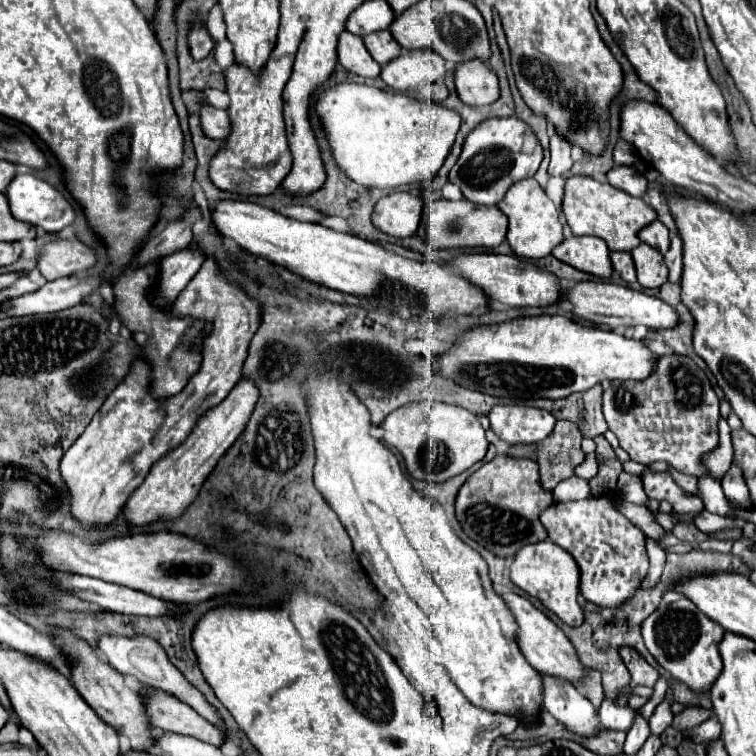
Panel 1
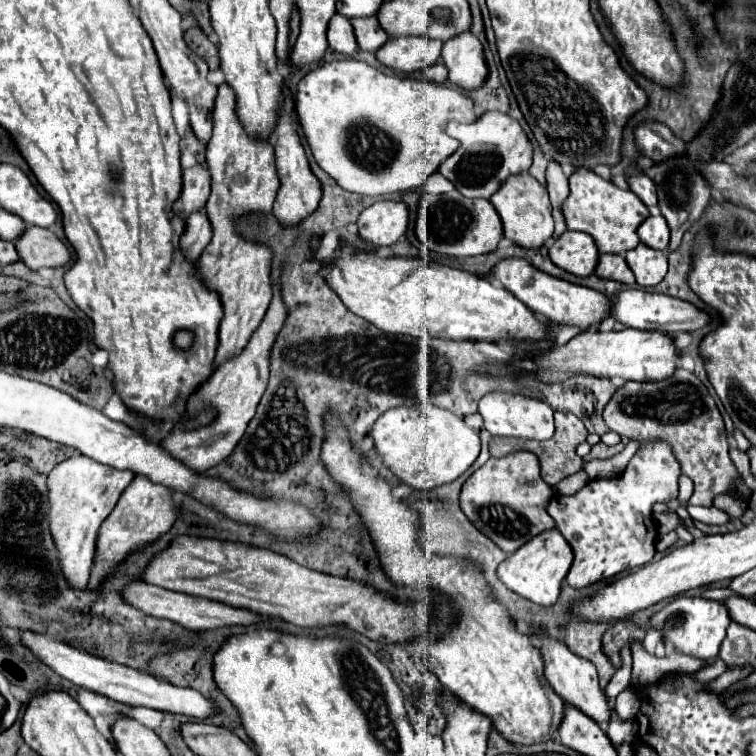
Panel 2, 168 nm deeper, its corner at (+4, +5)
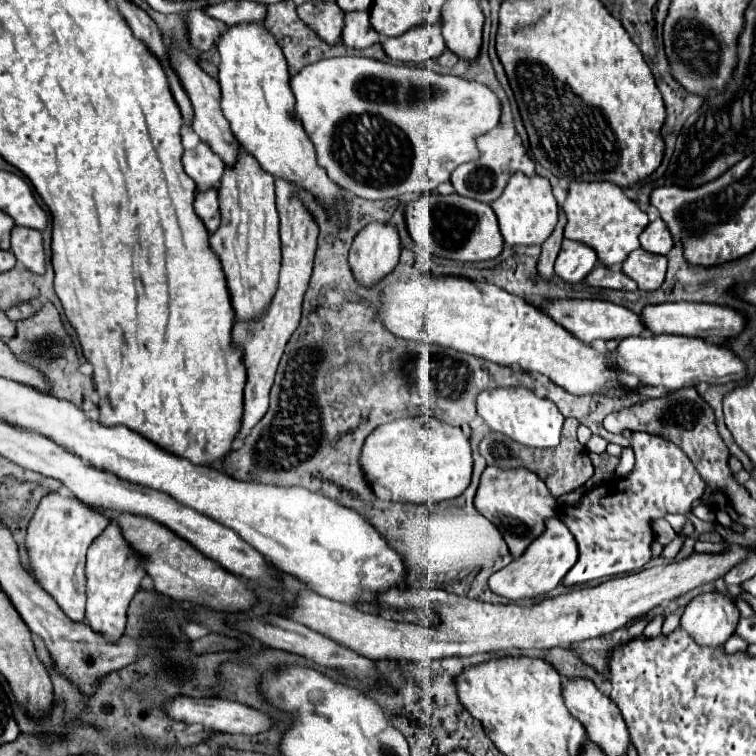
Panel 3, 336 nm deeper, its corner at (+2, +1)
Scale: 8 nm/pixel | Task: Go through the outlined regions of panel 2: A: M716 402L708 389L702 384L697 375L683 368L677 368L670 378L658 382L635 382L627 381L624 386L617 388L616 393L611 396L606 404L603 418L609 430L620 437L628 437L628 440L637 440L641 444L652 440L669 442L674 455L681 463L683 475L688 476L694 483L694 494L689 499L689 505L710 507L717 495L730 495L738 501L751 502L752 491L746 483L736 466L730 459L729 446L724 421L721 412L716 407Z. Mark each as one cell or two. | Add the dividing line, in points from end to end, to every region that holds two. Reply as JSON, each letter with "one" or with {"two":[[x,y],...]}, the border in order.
{"A":"one"}

